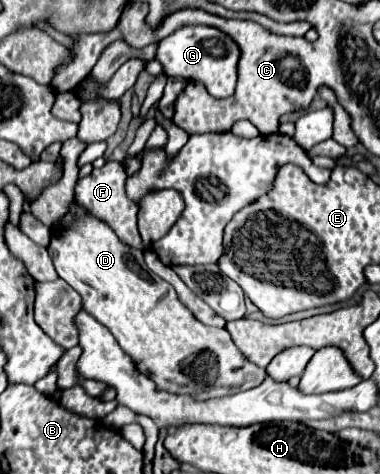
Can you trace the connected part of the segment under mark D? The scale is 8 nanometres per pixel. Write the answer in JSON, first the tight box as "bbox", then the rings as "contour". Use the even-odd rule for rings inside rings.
{"bbox":[47,204,267,400],"contour":[[[71,204],[71,212],[79,214],[79,220],[71,228],[53,234],[51,244],[47,248],[55,264],[55,270],[59,278],[63,278],[73,290],[81,294],[83,310],[89,312],[117,338],[121,348],[125,348],[127,354],[133,358],[137,370],[149,376],[155,382],[157,390],[165,390],[171,394],[189,394],[197,400],[211,400],[259,386],[267,378],[265,368],[259,368],[257,364],[249,362],[243,356],[243,352],[233,344],[225,328],[215,328],[199,322],[179,302],[173,286],[147,268],[147,264],[143,262],[143,254],[139,250],[121,244],[107,224],[89,216],[75,204]]]}

